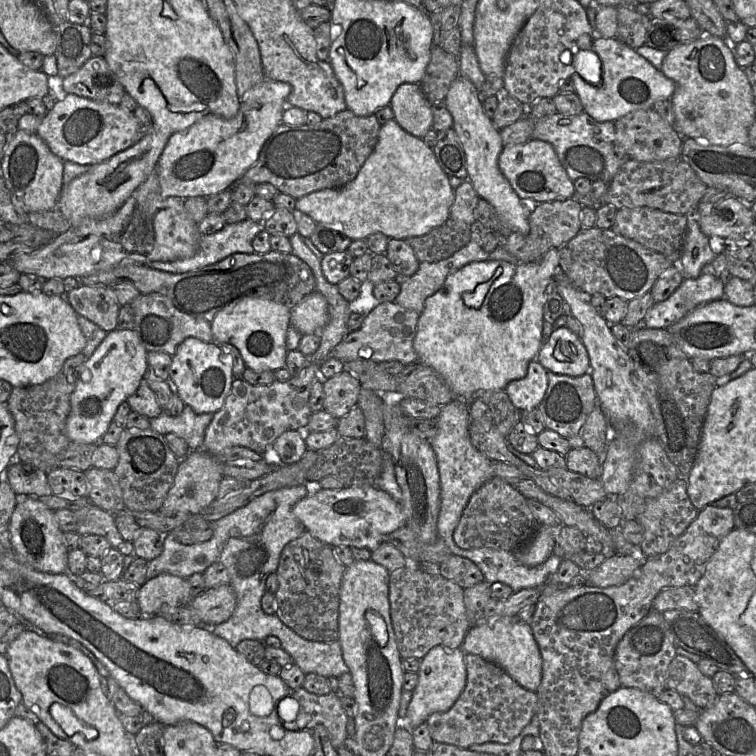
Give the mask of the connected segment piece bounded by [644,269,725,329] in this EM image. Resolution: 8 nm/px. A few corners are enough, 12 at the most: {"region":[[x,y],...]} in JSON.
{"region":[[709,269],[685,277],[644,317],[667,329],[695,308],[725,298],[725,283]]}

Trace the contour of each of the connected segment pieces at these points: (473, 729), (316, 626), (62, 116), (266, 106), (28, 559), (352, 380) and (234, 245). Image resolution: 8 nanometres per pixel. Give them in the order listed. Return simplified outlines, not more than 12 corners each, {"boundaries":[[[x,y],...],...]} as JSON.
{"boundaries":[[[465,654],[466,685],[426,723],[434,742],[510,743],[537,694]],[[307,530],[282,550],[276,615],[299,636],[339,637],[346,567]],[[68,94],[36,134],[62,160],[95,165],[133,146],[120,105]],[[265,78],[234,118],[172,134],[162,195],[231,189],[283,123],[289,83]],[[36,497],[9,520],[15,556],[30,568],[67,572],[63,532]],[[343,370],[322,382],[323,409],[339,420],[357,406],[361,385]],[[263,222],[226,224],[201,236],[191,257],[143,265],[170,273],[201,269],[234,253],[254,253]]]}

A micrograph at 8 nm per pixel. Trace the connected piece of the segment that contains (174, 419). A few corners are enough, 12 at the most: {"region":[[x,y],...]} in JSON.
{"region":[[185,405],[171,416],[163,411],[150,427],[184,439],[190,451],[202,450],[214,413]]}

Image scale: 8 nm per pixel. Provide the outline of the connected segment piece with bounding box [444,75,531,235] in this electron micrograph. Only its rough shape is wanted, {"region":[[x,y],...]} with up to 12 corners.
{"region":[[459,75],[444,99],[470,182],[511,231],[530,210],[498,165],[500,129]]}

